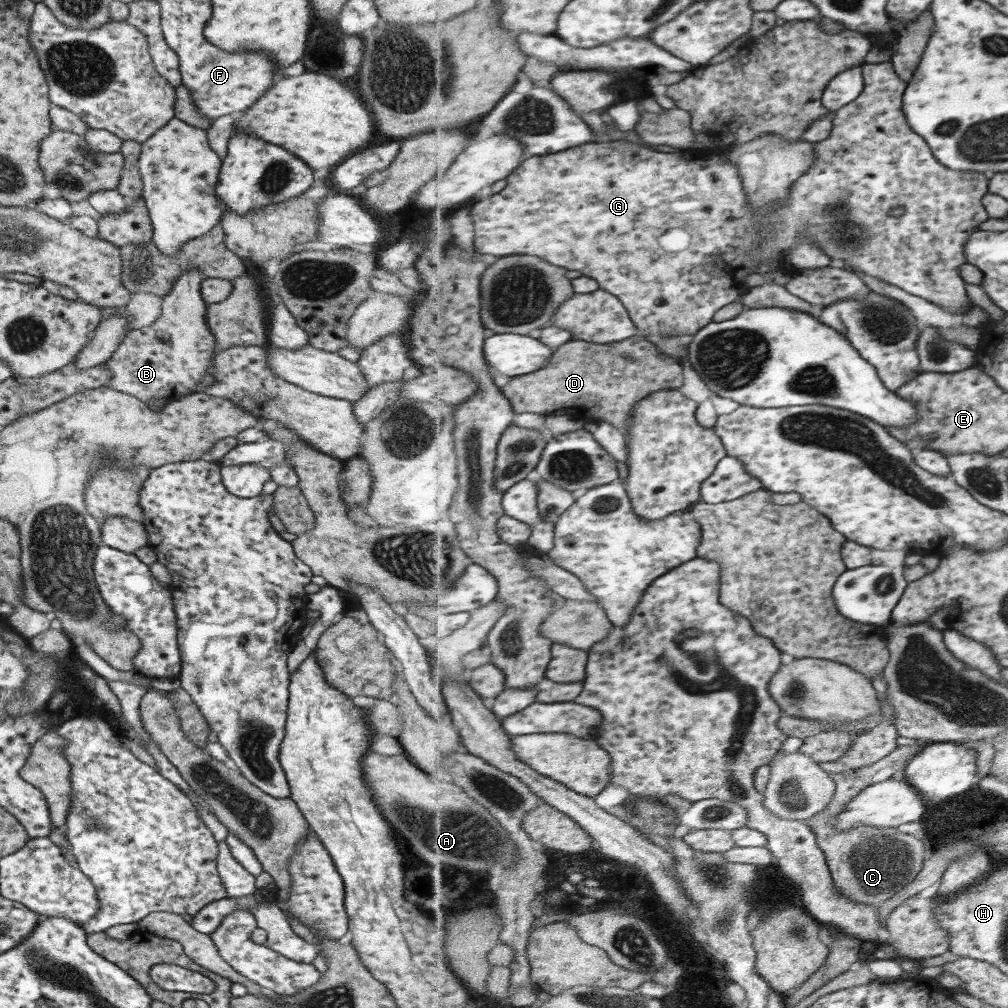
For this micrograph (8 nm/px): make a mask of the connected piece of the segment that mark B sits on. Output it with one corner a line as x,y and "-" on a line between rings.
187,269
174,278
170,291
162,297
159,319
149,327
128,330
113,354
105,362
112,375
103,385
137,397
145,404
149,401
155,401
157,398
163,398
160,403
163,403
164,406
168,401
177,400
179,397
194,392
196,384
211,366
214,350
213,335
210,334
207,325
205,325
207,304
200,295
200,282
203,278
205,277
199,269

